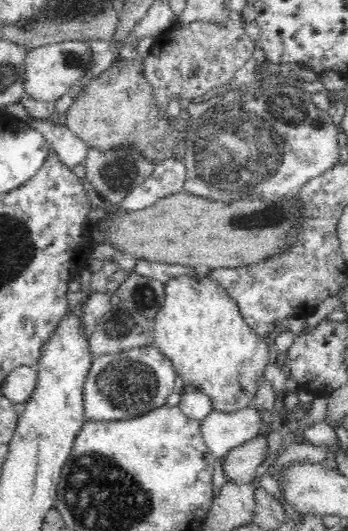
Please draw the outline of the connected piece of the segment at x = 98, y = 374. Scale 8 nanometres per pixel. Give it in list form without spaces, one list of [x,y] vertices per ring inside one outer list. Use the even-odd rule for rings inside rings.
[[[155,344],[93,358],[83,390],[85,420],[127,421],[142,417],[167,404],[176,377],[171,359]]]

